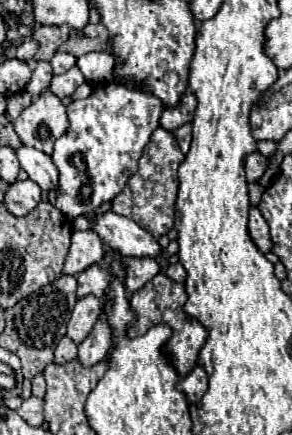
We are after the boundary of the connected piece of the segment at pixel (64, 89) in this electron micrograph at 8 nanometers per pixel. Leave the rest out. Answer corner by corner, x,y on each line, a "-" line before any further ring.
71,67
67,73
53,77
49,91
53,95
57,95
59,99
63,99
63,97
69,97
81,83
85,83
81,69
79,67

